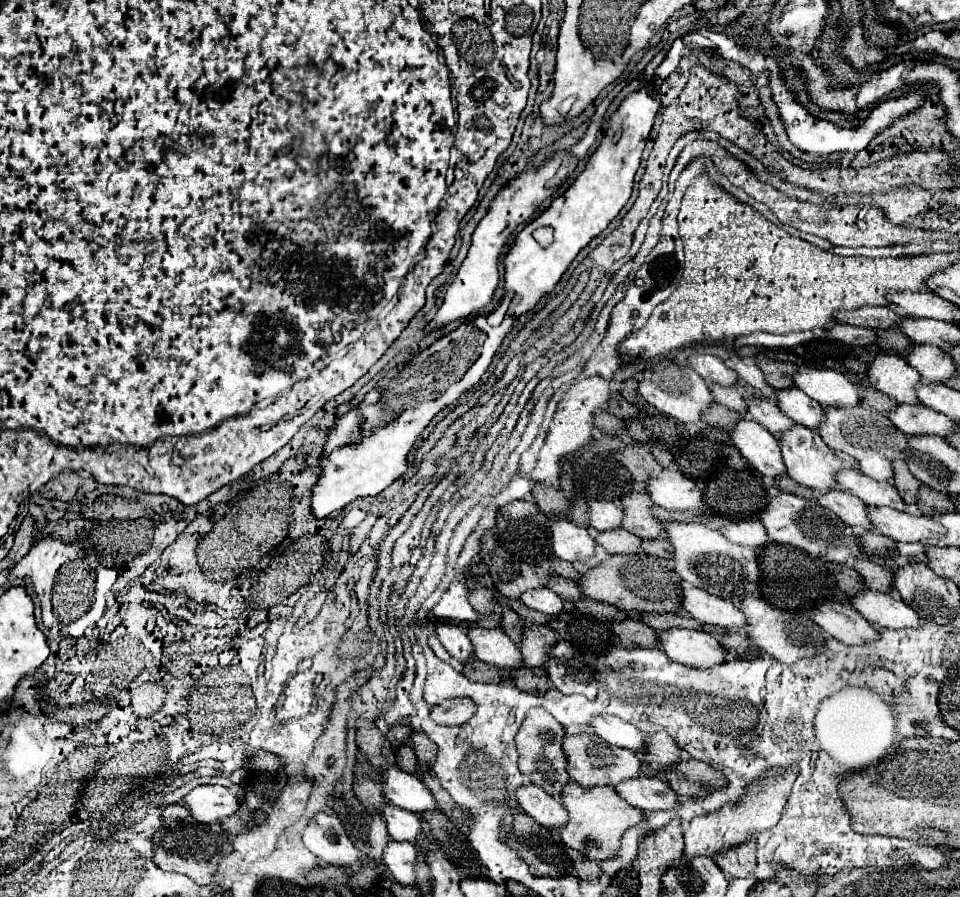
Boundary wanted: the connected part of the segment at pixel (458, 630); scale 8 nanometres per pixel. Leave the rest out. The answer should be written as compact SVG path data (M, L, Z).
M439 624L435 628L435 634L437 634L439 642L449 652L451 658L463 662L463 660L467 660L467 658L473 656L471 642L467 640L467 634L465 634L465 630L461 626L455 626L455 624Z

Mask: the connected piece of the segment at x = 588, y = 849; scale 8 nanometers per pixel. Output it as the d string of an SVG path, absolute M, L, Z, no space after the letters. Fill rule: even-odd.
M569 780L561 792L561 802L565 810L569 812L567 824L559 828L559 836L563 844L579 850L583 856L595 862L615 856L623 832L629 826L639 824L643 818L643 812L637 808L631 808L625 800L619 800L619 796L615 796L615 790L611 786L583 788L575 780Z

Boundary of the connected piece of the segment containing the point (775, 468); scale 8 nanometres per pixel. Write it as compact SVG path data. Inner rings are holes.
M739 420L731 428L731 442L741 456L765 478L775 480L785 474L783 458L779 456L779 444L775 444L775 436L761 424L753 420Z

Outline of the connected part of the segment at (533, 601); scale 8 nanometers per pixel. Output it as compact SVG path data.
M537 588L537 590L527 590L521 594L521 602L537 612L549 614L549 616L557 616L563 610L563 602L561 598L551 592L549 588Z

